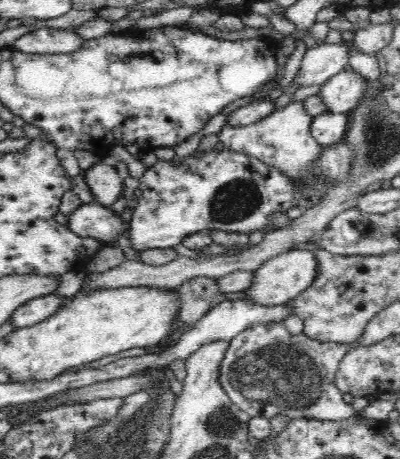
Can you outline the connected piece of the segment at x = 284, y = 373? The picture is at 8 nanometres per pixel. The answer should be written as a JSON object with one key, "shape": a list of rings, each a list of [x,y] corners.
{"shape":[[[282,322],[260,323],[238,333],[229,341],[228,349],[222,359],[222,371],[219,382],[229,398],[251,417],[272,419],[276,415],[290,418],[308,418],[319,420],[344,420],[358,415],[352,403],[346,403],[341,391],[335,384],[335,376],[341,359],[346,355],[352,344],[340,342],[322,342],[310,339],[301,332],[293,335],[286,330]]]}

